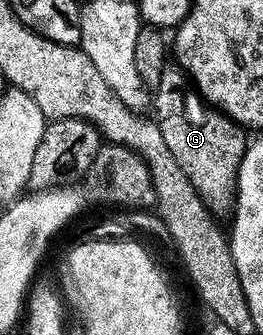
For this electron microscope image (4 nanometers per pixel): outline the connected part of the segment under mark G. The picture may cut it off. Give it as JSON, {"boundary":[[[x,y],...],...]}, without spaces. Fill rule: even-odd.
{"boundary":[[[175,63],[165,65],[162,79],[158,79],[158,87],[150,97],[150,116],[158,131],[162,131],[162,139],[166,139],[170,155],[178,159],[178,167],[186,171],[186,179],[190,179],[199,200],[207,206],[213,218],[231,218],[246,148],[245,142],[240,142],[241,126],[209,107],[196,92],[187,73]]]}

